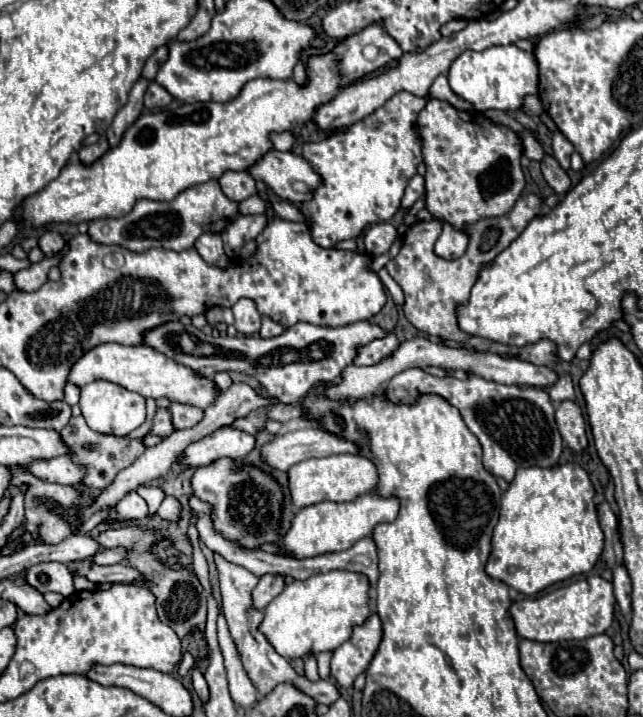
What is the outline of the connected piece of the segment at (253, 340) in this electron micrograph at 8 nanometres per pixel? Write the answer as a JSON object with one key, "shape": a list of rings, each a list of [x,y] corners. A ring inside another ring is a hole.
{"shape":[[[179,320],[165,322],[157,328],[151,328],[143,334],[143,344],[151,346],[153,350],[165,354],[167,358],[203,374],[203,376],[213,376],[217,372],[241,372],[255,376],[267,390],[269,394],[281,402],[281,404],[295,404],[313,384],[317,382],[333,382],[353,360],[357,358],[357,350],[373,340],[385,338],[389,332],[383,330],[377,324],[371,322],[353,322],[347,326],[315,326],[309,322],[297,322],[295,326],[287,328],[281,336],[275,338],[261,338],[261,336],[225,336],[225,338],[213,338],[203,334],[201,330],[193,326],[185,326]],[[187,332],[195,346],[197,352],[183,352],[179,346],[179,334]],[[279,352],[291,354],[291,356],[279,356]]]}

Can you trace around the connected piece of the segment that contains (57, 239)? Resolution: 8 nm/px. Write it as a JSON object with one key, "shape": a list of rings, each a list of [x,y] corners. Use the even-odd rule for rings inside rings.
{"shape":[[[45,232],[41,238],[39,238],[39,248],[43,250],[43,254],[45,256],[55,256],[55,254],[59,254],[61,250],[63,250],[63,246],[65,246],[65,240],[63,240],[63,236],[61,234],[55,234],[55,232]]]}

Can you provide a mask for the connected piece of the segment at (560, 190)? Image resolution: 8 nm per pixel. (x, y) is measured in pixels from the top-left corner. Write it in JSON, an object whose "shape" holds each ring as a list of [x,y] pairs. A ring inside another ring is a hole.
{"shape":[[[545,156],[545,160],[541,162],[541,170],[543,170],[543,176],[547,180],[547,184],[561,196],[565,196],[569,190],[571,190],[571,180],[567,176],[567,172],[555,162],[553,156]]]}

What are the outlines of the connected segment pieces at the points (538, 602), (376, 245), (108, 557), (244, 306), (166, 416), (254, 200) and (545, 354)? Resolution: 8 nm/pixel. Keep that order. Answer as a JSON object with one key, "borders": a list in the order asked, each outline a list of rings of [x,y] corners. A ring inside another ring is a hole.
{"borders":[[[[589,576],[585,580],[561,586],[539,598],[525,598],[511,604],[511,616],[521,638],[535,642],[557,642],[557,640],[581,640],[587,636],[603,634],[615,616],[613,584],[601,576]]],[[[379,222],[379,224],[369,226],[363,238],[363,244],[365,244],[367,254],[379,256],[379,254],[385,254],[395,240],[397,240],[397,228],[389,222]]],[[[117,546],[113,550],[101,550],[101,552],[97,552],[97,556],[93,556],[91,562],[93,564],[101,564],[101,566],[105,566],[105,564],[117,564],[117,562],[125,560],[127,554],[129,552],[123,546]]],[[[241,298],[233,304],[233,314],[235,314],[235,328],[241,334],[257,334],[261,326],[261,314],[257,312],[253,300]]],[[[157,408],[149,434],[153,434],[153,436],[167,436],[173,430],[175,428],[173,428],[173,422],[171,422],[171,412],[167,408]]],[[[253,194],[251,198],[247,198],[239,204],[239,212],[241,214],[263,214],[263,212],[267,212],[267,202],[261,196]]],[[[523,194],[515,206],[499,216],[499,218],[483,218],[475,224],[469,224],[465,228],[465,232],[469,234],[469,248],[467,254],[461,256],[459,260],[447,262],[435,256],[433,246],[441,234],[441,222],[433,220],[433,222],[415,222],[407,234],[403,236],[403,248],[397,254],[397,258],[387,262],[387,272],[391,274],[391,278],[403,288],[405,292],[405,306],[403,312],[407,316],[407,320],[419,328],[421,332],[429,334],[429,336],[437,336],[441,340],[453,340],[457,344],[467,344],[475,350],[489,350],[495,354],[509,354],[509,356],[517,356],[521,360],[527,360],[531,364],[537,366],[547,366],[549,362],[557,362],[557,354],[555,354],[555,344],[551,340],[539,340],[535,344],[527,344],[527,346],[507,346],[507,344],[499,344],[493,340],[485,340],[485,338],[477,338],[477,336],[469,336],[459,328],[457,322],[457,308],[461,304],[469,302],[469,292],[473,288],[473,284],[479,278],[479,272],[489,266],[495,256],[499,252],[503,252],[525,228],[527,224],[539,216],[541,212],[541,198],[535,194]]]]}

